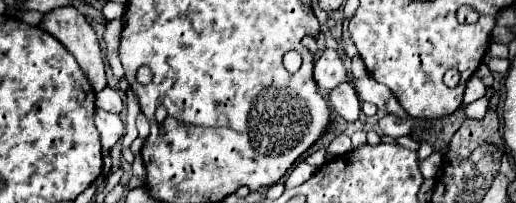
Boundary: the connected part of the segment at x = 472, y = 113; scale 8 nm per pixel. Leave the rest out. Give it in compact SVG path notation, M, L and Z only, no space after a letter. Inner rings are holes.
M484 96L465 107L465 114L467 118L482 119L488 109L488 98Z

